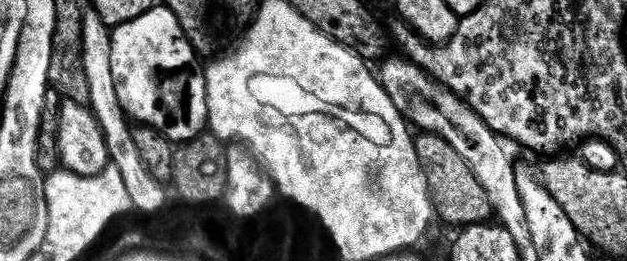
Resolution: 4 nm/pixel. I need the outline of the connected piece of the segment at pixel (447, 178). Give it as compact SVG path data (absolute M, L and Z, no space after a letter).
M420 133L415 136L414 142L435 214L439 218L441 215L448 223L457 223L460 229L471 227L473 223L489 222L494 215L492 205L466 161L440 135Z

